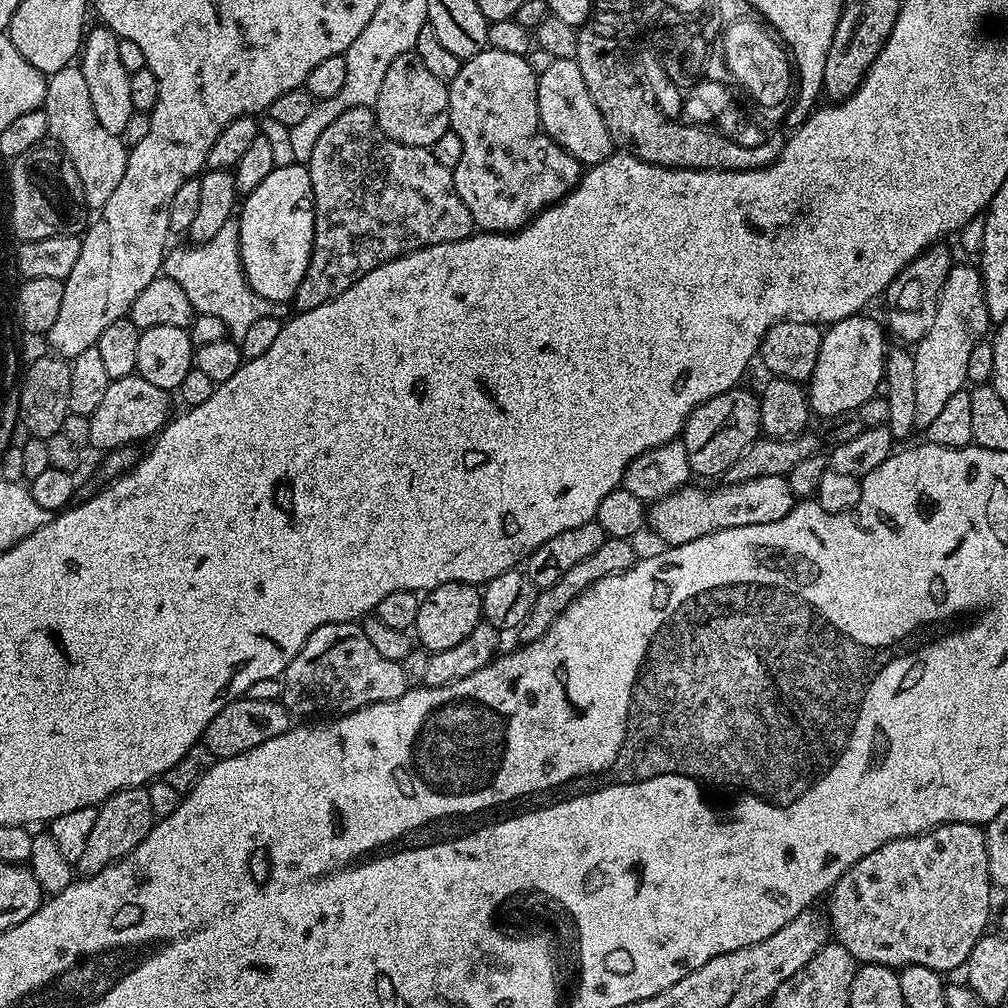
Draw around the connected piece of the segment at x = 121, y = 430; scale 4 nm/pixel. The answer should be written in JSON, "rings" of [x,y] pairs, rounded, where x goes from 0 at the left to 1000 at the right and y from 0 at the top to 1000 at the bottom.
{"rings":[[[138,371],[108,377],[97,407],[93,407],[93,411],[87,414],[90,439],[100,440],[103,446],[110,446],[135,438],[131,437],[154,434],[169,416],[167,408],[170,407],[171,401],[167,398],[167,393],[168,390],[164,386],[145,379],[145,375]]]}

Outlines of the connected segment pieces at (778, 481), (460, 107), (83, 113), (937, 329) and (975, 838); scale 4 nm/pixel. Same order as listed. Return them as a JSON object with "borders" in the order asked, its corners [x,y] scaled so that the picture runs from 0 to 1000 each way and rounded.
{"borders":[[[[757,472],[756,474],[744,474],[738,478],[724,480],[715,479],[715,484],[707,488],[701,488],[698,484],[687,484],[680,482],[671,488],[659,492],[656,496],[646,497],[641,508],[641,516],[647,524],[660,537],[663,542],[688,538],[688,534],[696,534],[700,530],[708,530],[712,526],[724,526],[728,522],[752,522],[756,518],[772,518],[772,514],[780,514],[784,506],[792,498],[792,493],[784,486],[784,478],[781,472]]],[[[481,48],[479,52],[470,54],[465,60],[459,61],[454,69],[454,73],[444,83],[444,96],[446,97],[446,109],[444,110],[444,122],[447,130],[458,137],[458,161],[448,168],[450,185],[454,188],[454,196],[462,200],[462,208],[470,216],[472,226],[482,230],[512,230],[515,226],[521,226],[531,214],[540,206],[553,202],[563,190],[570,187],[577,174],[577,164],[574,159],[570,159],[558,145],[554,145],[540,131],[540,126],[536,123],[536,114],[534,113],[534,93],[532,92],[532,80],[534,72],[526,69],[523,59],[514,54],[502,54],[499,50],[490,50]]],[[[74,63],[65,64],[54,74],[48,76],[43,111],[48,115],[48,135],[58,144],[61,151],[77,169],[77,181],[81,181],[83,201],[88,207],[103,205],[105,196],[113,192],[121,173],[125,173],[128,144],[109,129],[104,129],[93,114],[93,105],[89,102],[89,89],[85,77]]],[[[949,261],[942,268],[931,296],[927,320],[907,341],[907,372],[910,426],[917,426],[946,391],[957,388],[960,381],[958,362],[962,347],[981,332],[980,305],[971,265]]],[[[933,817],[929,821],[924,821],[921,825],[916,825],[910,829],[896,829],[890,833],[879,835],[879,839],[871,839],[867,847],[859,847],[843,863],[831,871],[831,875],[820,886],[821,901],[819,900],[819,912],[823,918],[824,928],[828,936],[833,937],[845,948],[846,952],[853,956],[874,956],[880,960],[895,961],[899,958],[919,958],[923,962],[934,966],[941,966],[947,960],[955,961],[962,950],[962,942],[977,928],[980,917],[980,908],[984,905],[984,885],[986,878],[980,866],[980,848],[978,847],[977,822],[971,817]]]]}

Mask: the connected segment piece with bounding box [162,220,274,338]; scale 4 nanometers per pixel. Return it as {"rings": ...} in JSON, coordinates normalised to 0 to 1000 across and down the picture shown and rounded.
{"rings":[[[226,218],[203,241],[170,245],[164,251],[161,270],[171,279],[177,280],[188,297],[193,311],[219,315],[226,324],[227,334],[237,335],[244,331],[244,327],[248,327],[248,322],[256,319],[256,315],[271,313],[272,304],[246,283],[246,277],[238,269],[238,239],[232,236],[230,218]]]}

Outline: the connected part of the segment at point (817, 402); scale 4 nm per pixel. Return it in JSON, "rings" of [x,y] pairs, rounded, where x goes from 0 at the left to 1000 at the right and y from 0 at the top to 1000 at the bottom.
{"rings":[[[862,312],[835,315],[830,321],[820,322],[808,371],[801,378],[802,404],[811,414],[816,415],[848,409],[857,399],[874,388],[879,352],[879,325]]]}

